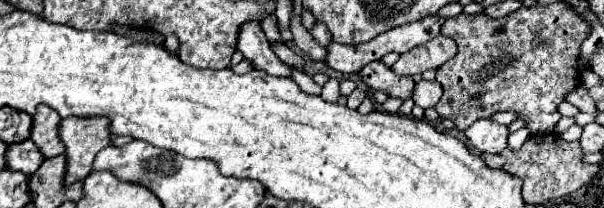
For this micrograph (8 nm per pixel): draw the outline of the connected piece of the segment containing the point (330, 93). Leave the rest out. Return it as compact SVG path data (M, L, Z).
M330 78L323 85L321 97L325 99L325 101L337 102L340 96L339 81L335 78Z

